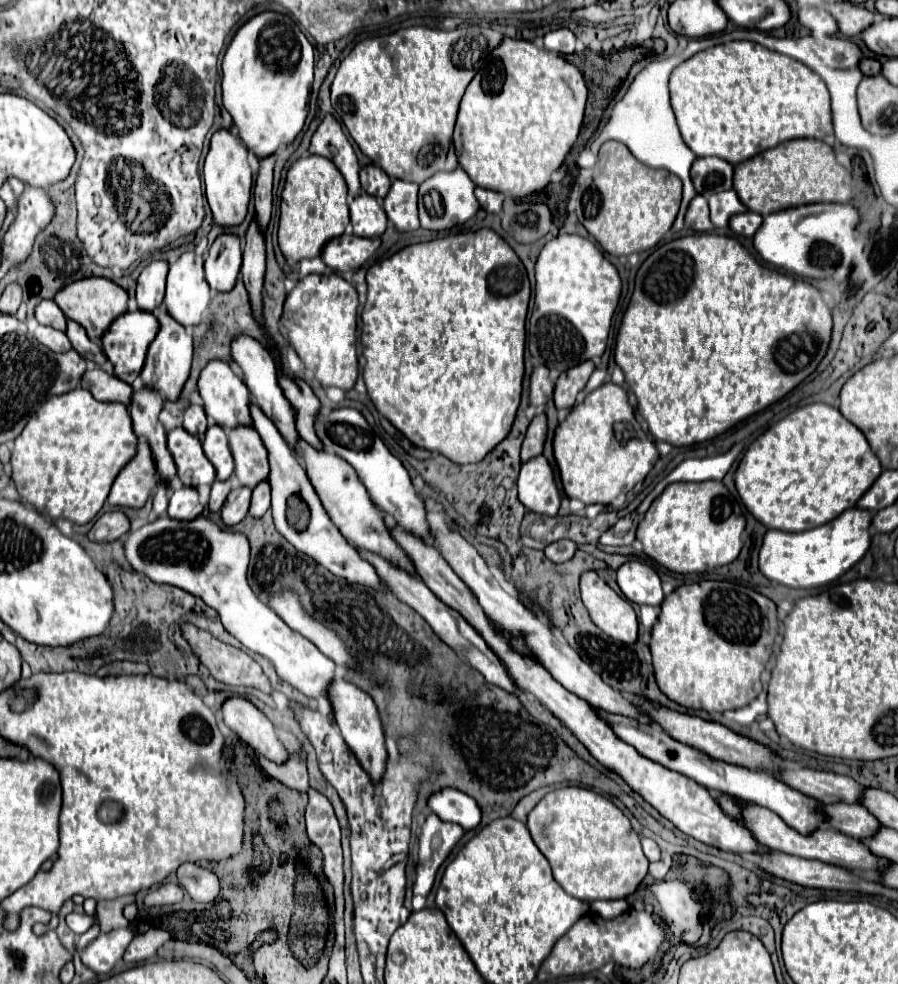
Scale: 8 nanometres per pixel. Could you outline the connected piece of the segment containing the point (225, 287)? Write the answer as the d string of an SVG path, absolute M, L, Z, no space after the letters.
M218 236L210 246L208 260L204 264L206 282L214 292L228 292L236 284L236 276L242 264L240 240L236 236Z

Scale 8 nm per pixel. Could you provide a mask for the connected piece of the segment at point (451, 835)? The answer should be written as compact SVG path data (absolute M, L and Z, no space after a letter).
M430 814L426 818L422 826L422 836L418 842L420 850L418 850L414 894L428 896L438 868L448 858L452 848L458 844L462 834L464 830L458 824L446 824L436 814Z

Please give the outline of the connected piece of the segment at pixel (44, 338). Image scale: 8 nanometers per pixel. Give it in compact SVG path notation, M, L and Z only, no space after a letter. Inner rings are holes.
M38 326L34 330L34 336L36 336L36 340L40 344L48 346L52 352L68 352L72 348L68 336L64 332L60 332L60 330L50 328L50 326Z

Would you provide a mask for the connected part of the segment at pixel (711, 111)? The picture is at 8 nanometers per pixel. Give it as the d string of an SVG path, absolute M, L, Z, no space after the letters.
M728 42L712 46L682 62L670 76L670 98L680 134L696 156L718 156L730 164L740 164L794 138L816 138L830 146L836 142L830 118L830 94L822 78L802 62L772 52L756 42Z

